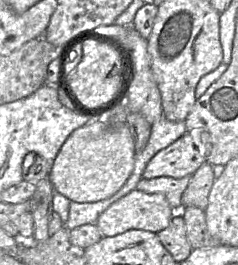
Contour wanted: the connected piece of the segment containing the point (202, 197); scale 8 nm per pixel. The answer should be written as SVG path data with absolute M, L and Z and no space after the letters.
M205 162L191 176L190 183L182 195L182 206L197 207L205 211L214 181L213 166Z

